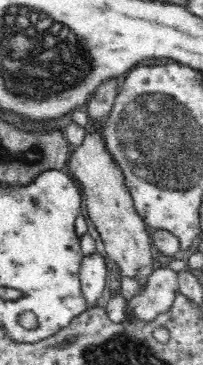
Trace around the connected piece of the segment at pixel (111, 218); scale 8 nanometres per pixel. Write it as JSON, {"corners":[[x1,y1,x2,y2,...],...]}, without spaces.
{"corners":[[101,133,85,135,84,142,71,153,66,170,84,187,88,216,103,240,108,264,116,265,115,270,121,278,131,278,138,282,139,292,144,292,151,272,157,267,152,259,149,229,134,207,120,169,105,151]]}

